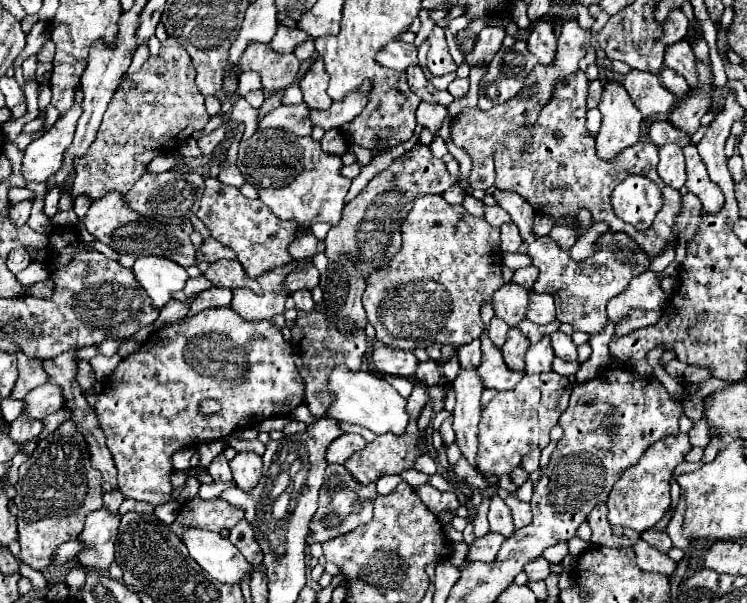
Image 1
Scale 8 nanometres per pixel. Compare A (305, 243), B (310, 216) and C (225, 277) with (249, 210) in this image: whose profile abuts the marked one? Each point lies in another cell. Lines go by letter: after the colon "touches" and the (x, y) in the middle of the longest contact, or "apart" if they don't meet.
A: touches (288, 248)
B: touches (276, 215)
C: touches (243, 269)

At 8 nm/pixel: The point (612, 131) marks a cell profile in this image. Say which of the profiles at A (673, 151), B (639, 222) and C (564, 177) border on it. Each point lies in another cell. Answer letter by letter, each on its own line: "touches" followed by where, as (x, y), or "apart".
A: apart
B: apart
C: touches (616, 155)

